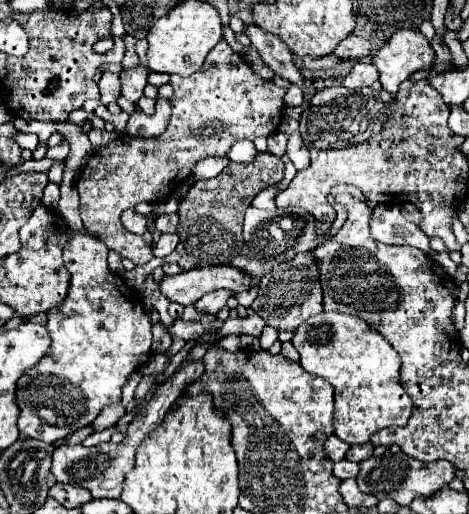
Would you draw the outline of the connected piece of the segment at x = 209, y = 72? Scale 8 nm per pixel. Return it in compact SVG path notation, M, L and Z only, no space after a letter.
M226 39L218 41L208 53L200 71L190 77L172 75L170 85L174 87L174 95L170 99L172 117L166 131L150 139L120 135L92 153L76 185L84 227L96 233L108 249L114 249L136 265L148 263L154 255L142 237L124 229L120 221L122 211L142 201L158 203L170 197L170 189L184 183L200 159L210 155L224 157L238 139L254 141L258 137L270 137L282 119L282 97L286 89L260 79L242 55L232 51Z

